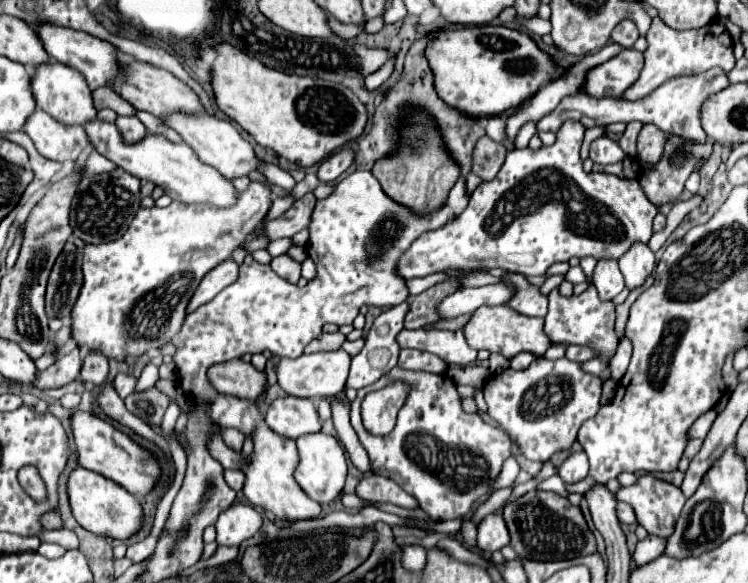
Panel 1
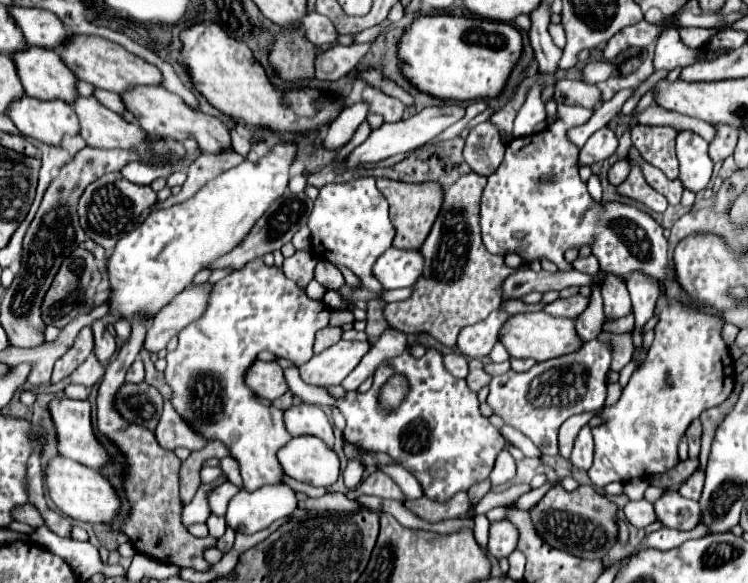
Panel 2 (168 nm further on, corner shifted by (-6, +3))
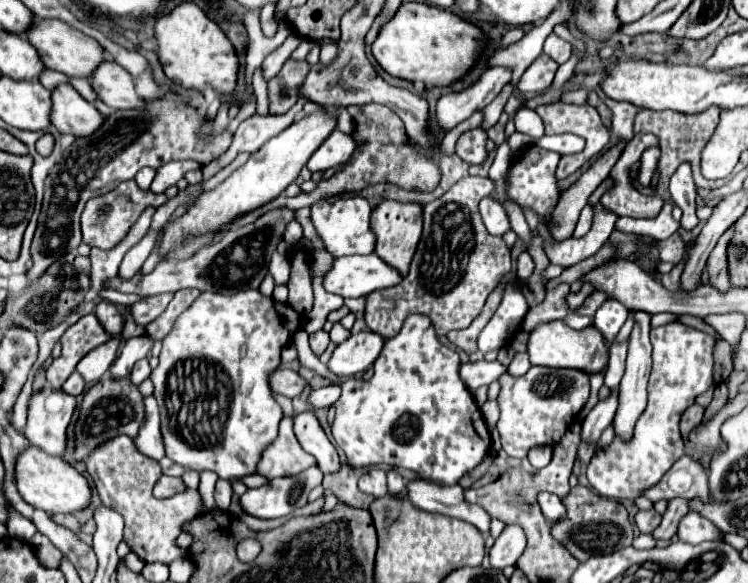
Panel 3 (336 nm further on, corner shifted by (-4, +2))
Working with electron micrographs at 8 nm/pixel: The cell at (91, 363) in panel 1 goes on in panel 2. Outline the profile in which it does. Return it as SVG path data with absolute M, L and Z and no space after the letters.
M101 319L95 321L91 329L93 329L93 337L95 337L93 353L101 365L107 365L115 353L115 335L113 335L113 331L109 331L105 327L105 323Z

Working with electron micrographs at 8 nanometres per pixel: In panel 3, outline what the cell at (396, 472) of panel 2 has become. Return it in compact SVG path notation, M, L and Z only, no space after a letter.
M411 480L407 484L407 496L415 506L423 510L465 520L477 526L485 538L489 536L491 516L481 506L465 502L461 486L437 486L425 480Z

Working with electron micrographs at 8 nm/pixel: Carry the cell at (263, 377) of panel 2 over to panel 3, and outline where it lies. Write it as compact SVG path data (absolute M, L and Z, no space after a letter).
M279 368L279 370L275 370L275 372L271 374L269 382L271 382L271 390L273 390L273 392L279 392L279 394L283 394L283 396L287 396L287 398L299 396L299 394L305 390L305 386L307 386L307 382L305 382L297 372L293 372L293 370L289 370L289 368L283 368L283 370Z

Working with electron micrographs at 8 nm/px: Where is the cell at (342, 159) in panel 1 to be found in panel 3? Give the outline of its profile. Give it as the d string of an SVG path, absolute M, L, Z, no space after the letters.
M493 66L487 68L469 88L441 96L441 100L437 102L437 126L441 130L451 130L459 122L467 120L473 112L483 110L509 82L511 68Z

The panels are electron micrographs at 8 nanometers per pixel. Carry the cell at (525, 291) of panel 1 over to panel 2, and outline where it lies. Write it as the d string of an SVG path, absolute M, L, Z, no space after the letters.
M573 295L573 297L567 297L567 299L555 299L551 303L545 303L543 305L543 311L547 311L553 317L575 319L577 315L581 315L585 311L587 305L589 305L589 297Z

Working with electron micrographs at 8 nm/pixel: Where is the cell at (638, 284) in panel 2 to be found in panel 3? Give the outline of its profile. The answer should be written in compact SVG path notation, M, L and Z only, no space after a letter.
M635 312L635 328L633 328L631 340L629 340L627 370L625 370L625 376L621 380L621 404L619 404L617 416L613 420L615 436L621 438L623 442L633 438L633 426L647 406L647 380L649 380L649 372L651 372L651 342L649 342L649 328L651 326L649 326L649 322L651 322L649 314Z

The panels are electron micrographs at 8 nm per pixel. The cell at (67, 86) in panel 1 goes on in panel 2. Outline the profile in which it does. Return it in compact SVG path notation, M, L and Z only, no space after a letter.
M31 47L11 57L17 65L19 79L27 95L43 101L61 99L69 105L73 105L79 99L79 79L75 77L75 73L71 73L71 69L67 69L67 65L63 65L57 51Z

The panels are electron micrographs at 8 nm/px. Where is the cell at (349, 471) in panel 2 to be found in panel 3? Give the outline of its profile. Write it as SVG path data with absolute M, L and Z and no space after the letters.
M411 314L399 334L385 342L381 356L373 364L375 374L369 380L349 378L343 382L343 392L335 402L337 414L331 432L337 444L345 450L349 464L353 468L365 468L371 464L409 468L439 486L457 484L465 472L481 464L489 452L491 436L473 394L461 382L459 366L459 354L437 340L431 320L423 314Z

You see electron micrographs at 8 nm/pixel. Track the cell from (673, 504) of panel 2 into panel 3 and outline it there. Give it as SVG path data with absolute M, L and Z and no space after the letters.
M689 512L683 516L677 536L687 544L701 544L707 540L709 542L723 540L723 532L717 530L717 526L713 526L713 522L709 522L707 518L701 518L697 512Z

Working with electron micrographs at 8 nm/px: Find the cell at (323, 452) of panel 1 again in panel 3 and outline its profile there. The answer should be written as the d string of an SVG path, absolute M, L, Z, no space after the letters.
M283 416L279 426L279 436L263 450L255 474L273 480L279 476L299 474L309 466L315 466L315 458L309 452L305 452L297 442L291 426L291 416Z

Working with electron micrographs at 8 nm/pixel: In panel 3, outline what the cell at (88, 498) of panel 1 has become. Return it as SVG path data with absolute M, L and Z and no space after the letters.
M29 446L15 460L15 486L19 496L33 508L45 510L47 514L75 514L91 502L91 490L87 480L63 458L45 454L43 450Z

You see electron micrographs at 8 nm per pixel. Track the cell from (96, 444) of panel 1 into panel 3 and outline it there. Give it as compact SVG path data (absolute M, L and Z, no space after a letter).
M49 386L33 392L27 404L27 424L21 434L47 454L65 452L65 430L75 412L75 398Z

